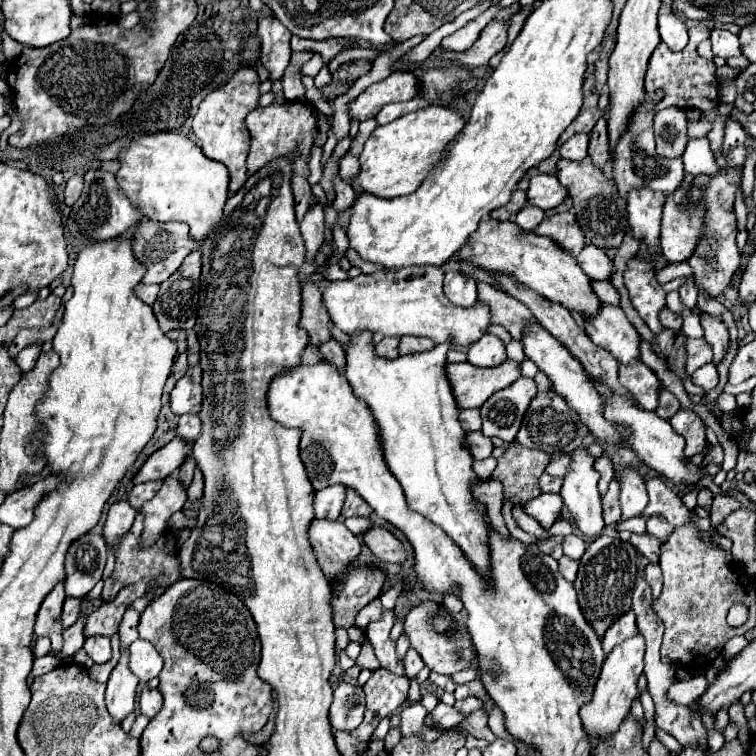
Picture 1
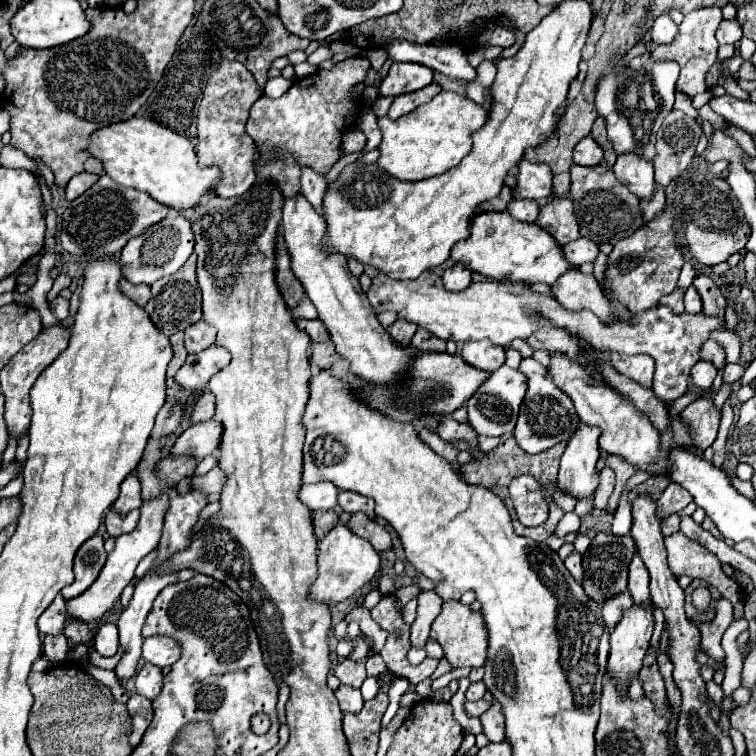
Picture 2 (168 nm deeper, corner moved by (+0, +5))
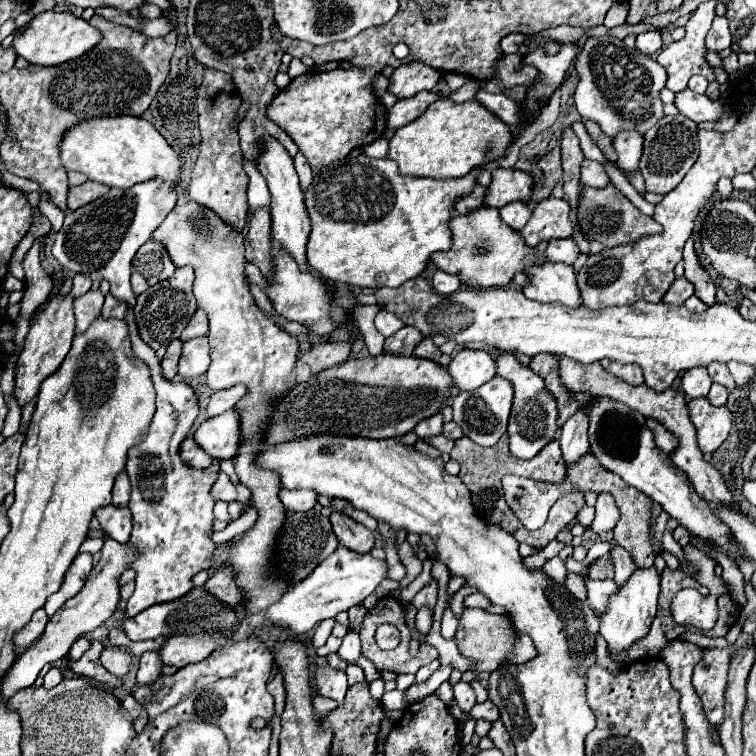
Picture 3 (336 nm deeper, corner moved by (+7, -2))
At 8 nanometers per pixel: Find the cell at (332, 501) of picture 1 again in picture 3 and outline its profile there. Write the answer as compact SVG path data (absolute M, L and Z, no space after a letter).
M281 488L279 498L285 504L285 508L293 510L293 512L309 512L317 504L317 492L313 492L313 490L285 490L285 488Z

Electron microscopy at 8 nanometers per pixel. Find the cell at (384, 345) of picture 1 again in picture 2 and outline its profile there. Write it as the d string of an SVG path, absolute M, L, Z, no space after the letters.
M398 319L398 321L396 321L394 325L390 325L386 331L388 331L388 335L392 337L394 343L398 343L400 347L410 347L410 341L412 341L416 329L418 329L416 323L406 321L406 319Z

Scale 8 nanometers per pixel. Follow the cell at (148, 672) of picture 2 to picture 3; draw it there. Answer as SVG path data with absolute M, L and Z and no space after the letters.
M145 652L141 656L139 670L137 670L137 686L153 684L159 678L161 668L163 668L163 662L161 662L159 654L157 652Z

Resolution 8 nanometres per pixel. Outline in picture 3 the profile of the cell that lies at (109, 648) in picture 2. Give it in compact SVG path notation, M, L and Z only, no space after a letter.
M105 648L101 652L101 664L115 676L123 676L127 674L127 670L131 668L131 654L121 652L119 648Z

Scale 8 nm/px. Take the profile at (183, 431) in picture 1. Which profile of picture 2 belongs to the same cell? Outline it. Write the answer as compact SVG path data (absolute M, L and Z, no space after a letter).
M204 391L204 395L198 399L194 413L192 413L192 421L200 423L200 421L208 421L214 417L214 409L216 409L216 397L210 391Z

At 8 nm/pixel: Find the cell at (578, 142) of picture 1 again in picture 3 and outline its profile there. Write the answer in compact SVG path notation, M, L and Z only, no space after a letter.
M583 160L581 162L581 184L593 186L593 188L603 188L609 184L609 178L599 162L593 160Z

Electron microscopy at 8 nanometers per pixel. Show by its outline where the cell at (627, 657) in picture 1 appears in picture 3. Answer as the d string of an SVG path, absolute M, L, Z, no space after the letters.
M639 568L625 586L609 600L609 608L605 616L601 616L601 636L607 640L607 652L611 658L627 652L631 644L647 636L649 626L657 614L657 598L659 598L659 574L655 568Z

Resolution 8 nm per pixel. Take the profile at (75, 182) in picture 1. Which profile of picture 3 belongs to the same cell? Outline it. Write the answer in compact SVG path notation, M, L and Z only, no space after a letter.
M87 180L81 186L73 186L67 192L67 208L69 210L77 210L79 206L83 206L83 204L87 204L87 202L103 196L107 190L109 190L109 186L99 184L99 182L91 182L91 180Z

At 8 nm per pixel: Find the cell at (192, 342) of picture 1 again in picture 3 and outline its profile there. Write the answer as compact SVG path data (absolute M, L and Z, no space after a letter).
M197 310L195 316L191 318L191 322L187 324L187 328L183 330L181 342L183 342L183 340L193 340L193 338L197 338L197 336L205 336L207 330L209 330L209 322L207 322L205 312L203 312L203 310Z

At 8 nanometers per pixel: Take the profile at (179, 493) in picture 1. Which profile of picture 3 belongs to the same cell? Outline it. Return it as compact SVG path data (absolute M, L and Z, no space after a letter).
M111 538L105 540L105 544L101 548L101 558L95 564L93 572L89 574L89 580L85 582L85 588L77 596L73 596L73 600L67 600L65 602L65 608L61 608L61 612L55 612L55 616L49 618L47 628L45 628L45 634L37 642L33 642L25 650L25 654L21 654L15 660L13 668L3 678L3 682L1 682L1 694L5 696L5 700L9 700L17 690L31 686L45 664L53 664L57 660L63 660L67 656L69 648L73 646L73 642L81 634L93 632L95 628L99 628L115 612L115 608L119 604L119 590L121 590L119 578L123 576L123 572L129 568L129 564L135 558L137 558L137 552L135 552L135 548L131 544L127 544L127 542L121 544L121 542L115 542Z

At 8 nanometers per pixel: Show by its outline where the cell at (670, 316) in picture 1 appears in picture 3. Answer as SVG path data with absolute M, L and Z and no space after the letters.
M677 278L673 282L673 286L669 288L669 292L663 296L665 304L677 304L681 306L689 296L693 296L693 284L687 282L685 278Z

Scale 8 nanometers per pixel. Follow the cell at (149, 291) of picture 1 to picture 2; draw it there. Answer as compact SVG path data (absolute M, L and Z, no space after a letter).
M124 277L120 279L120 291L140 307L144 307L150 299L150 287L148 285L134 285L134 283L126 281Z

